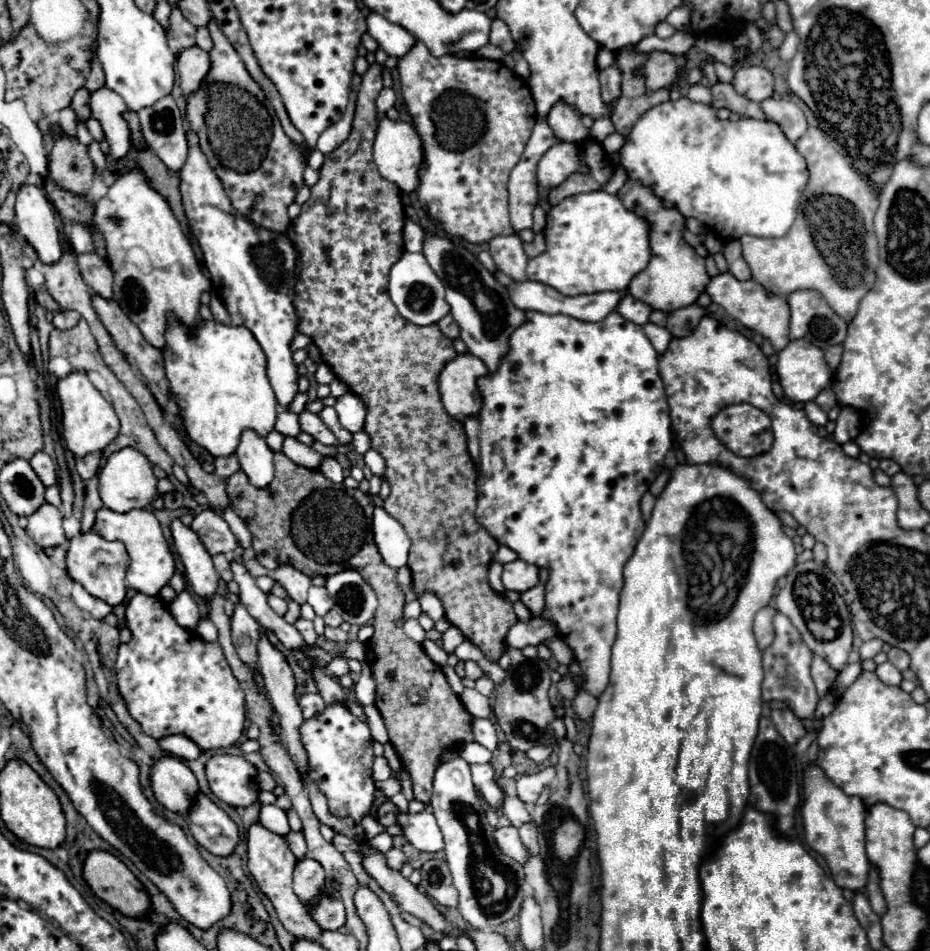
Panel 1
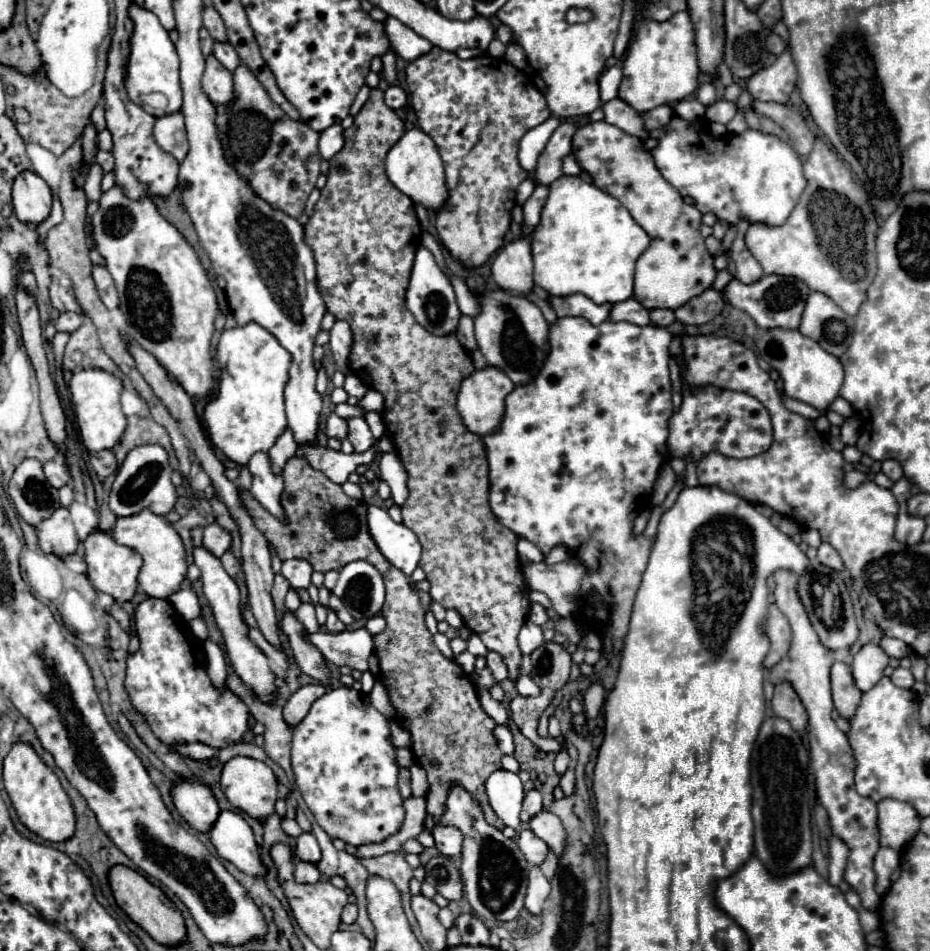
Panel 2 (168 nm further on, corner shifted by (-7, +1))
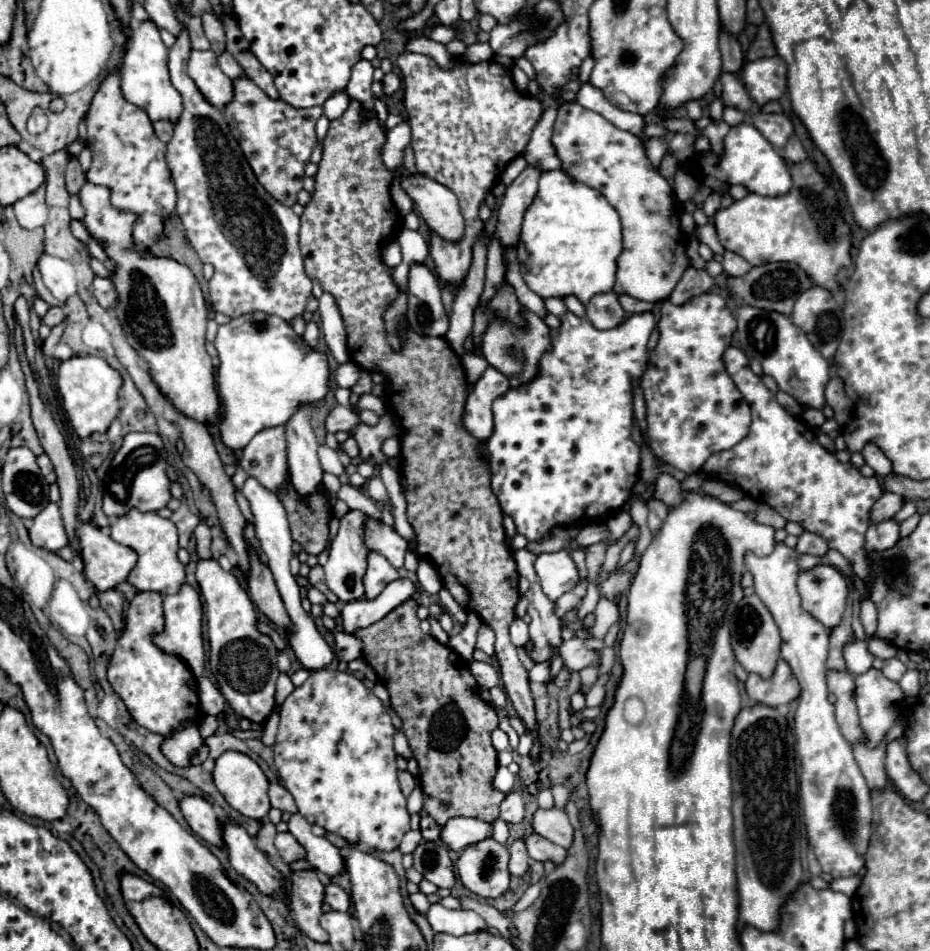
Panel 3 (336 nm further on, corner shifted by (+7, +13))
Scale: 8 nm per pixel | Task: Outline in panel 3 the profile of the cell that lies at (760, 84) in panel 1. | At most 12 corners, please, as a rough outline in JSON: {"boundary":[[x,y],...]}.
{"boundary":[[778,55],[748,61],[742,81],[758,105],[780,99],[786,63]]}

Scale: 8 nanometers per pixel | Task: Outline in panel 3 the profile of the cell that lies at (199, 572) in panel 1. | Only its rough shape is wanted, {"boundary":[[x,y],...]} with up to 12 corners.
{"boundary":[[200,559],[210,669],[254,723],[274,709],[276,647],[216,559]]}

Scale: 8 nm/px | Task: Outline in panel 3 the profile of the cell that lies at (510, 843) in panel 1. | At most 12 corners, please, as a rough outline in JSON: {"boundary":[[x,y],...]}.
{"boundary":[[532,833],[524,837],[536,861],[562,863],[566,849]]}

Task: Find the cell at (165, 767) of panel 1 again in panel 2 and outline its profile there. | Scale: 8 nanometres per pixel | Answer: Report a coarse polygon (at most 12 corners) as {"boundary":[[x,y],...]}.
{"boundary":[[182,779],[172,789],[184,821],[208,833],[220,807],[200,781]]}

